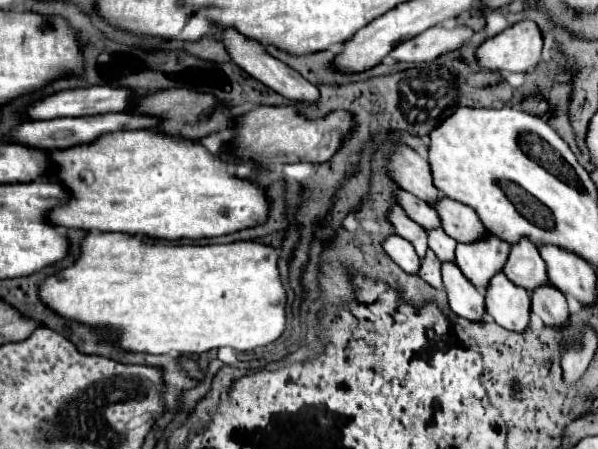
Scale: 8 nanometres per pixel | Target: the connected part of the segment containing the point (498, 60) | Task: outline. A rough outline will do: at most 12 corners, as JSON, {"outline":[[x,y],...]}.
{"outline":[[534,22],[476,48],[486,70],[528,72],[542,56]]}

